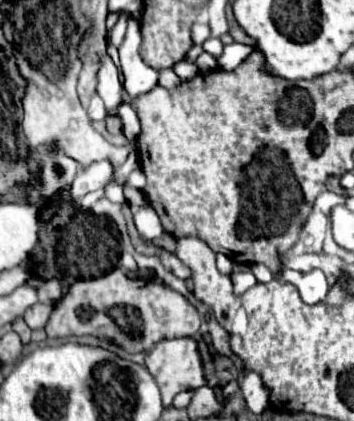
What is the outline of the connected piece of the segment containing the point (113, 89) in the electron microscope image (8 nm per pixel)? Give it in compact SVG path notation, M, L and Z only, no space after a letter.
M107 54L97 56L99 70L97 70L97 94L103 98L109 112L113 112L119 102L125 98L125 90L119 78L119 68Z

